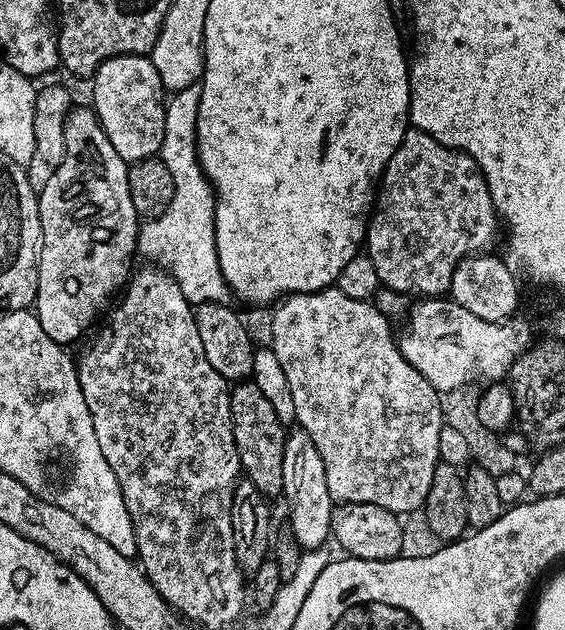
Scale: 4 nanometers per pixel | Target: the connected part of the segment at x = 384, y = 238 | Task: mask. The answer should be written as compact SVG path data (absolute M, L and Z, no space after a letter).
M409 129L402 135L402 143L398 147L398 151L394 151L394 155L390 159L390 163L384 168L384 175L380 178L376 200L372 216L368 222L368 236L366 238L366 256L374 263L374 267L378 270L378 279L381 286L385 289L393 289L396 293L411 295L411 293L420 293L421 298L436 299L441 295L447 294L452 287L452 276L458 267L458 263L463 257L470 257L477 253L483 253L491 250L492 244L496 241L496 232L502 229L502 222L496 216L496 208L492 202L492 196L488 190L486 179L481 175L479 169L476 168L474 159L469 153L461 153L458 149L451 149L442 143L438 143L438 139L434 139L430 135L426 135L426 131L421 129Z

